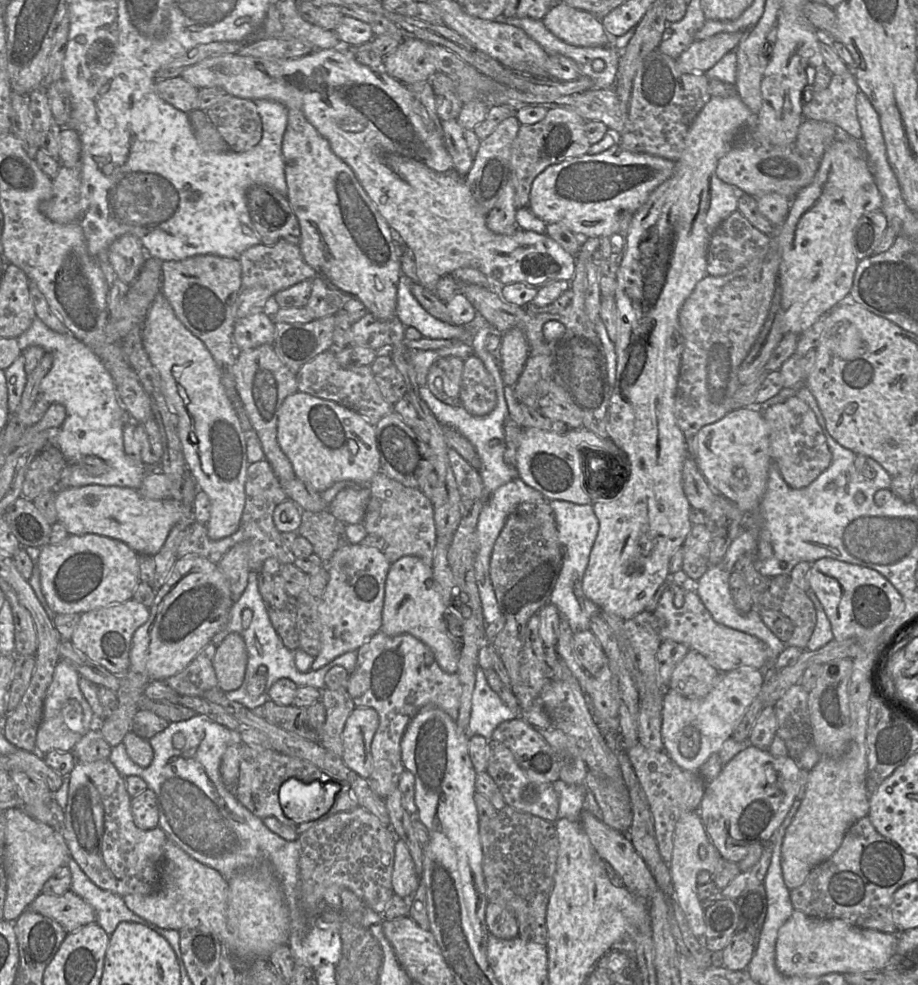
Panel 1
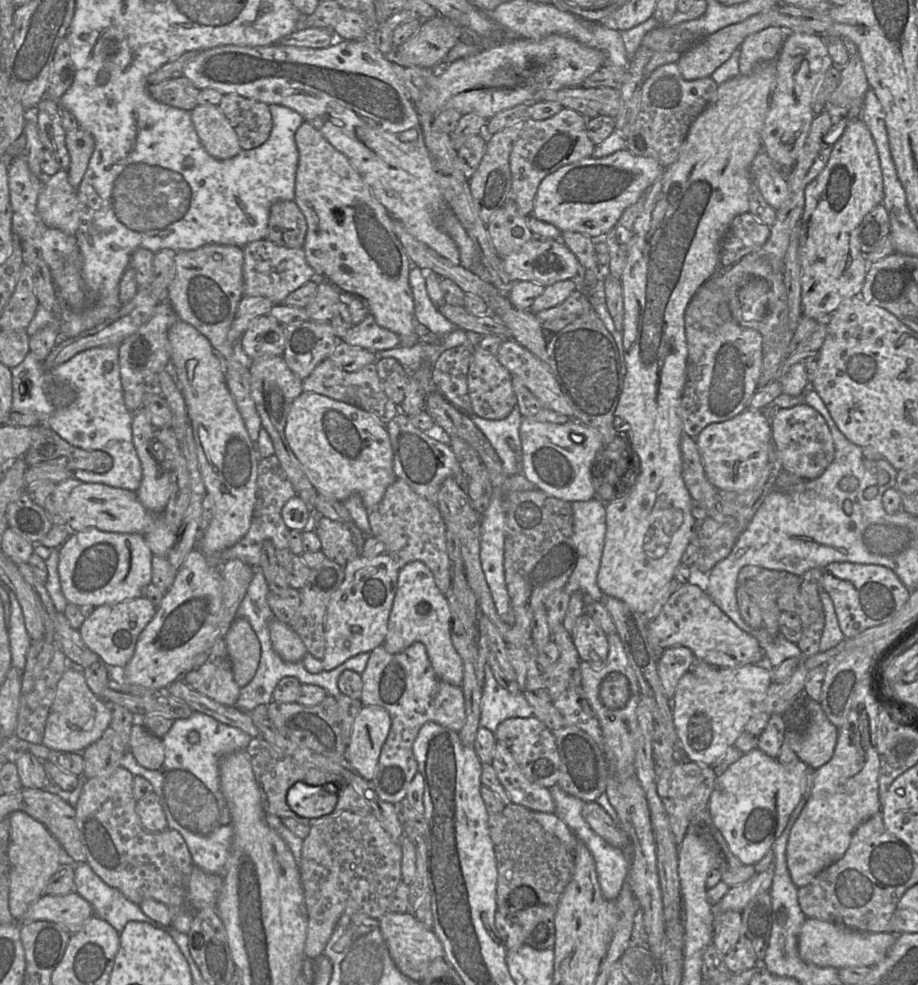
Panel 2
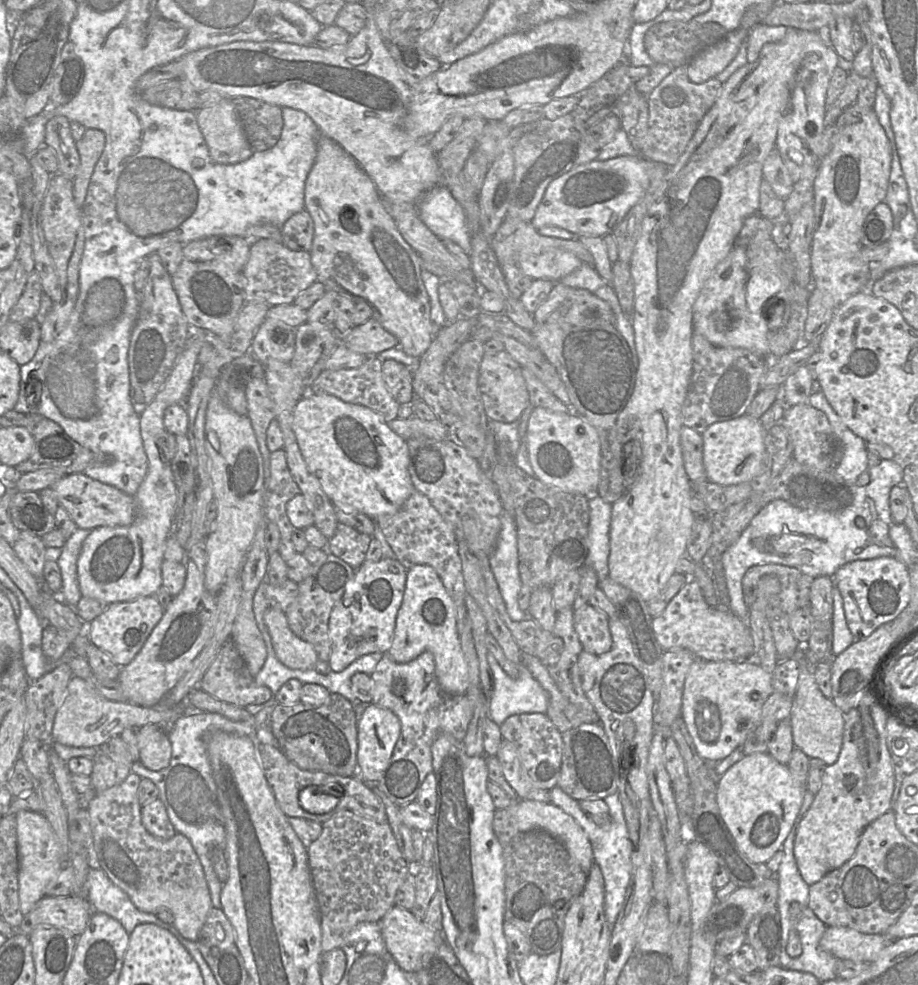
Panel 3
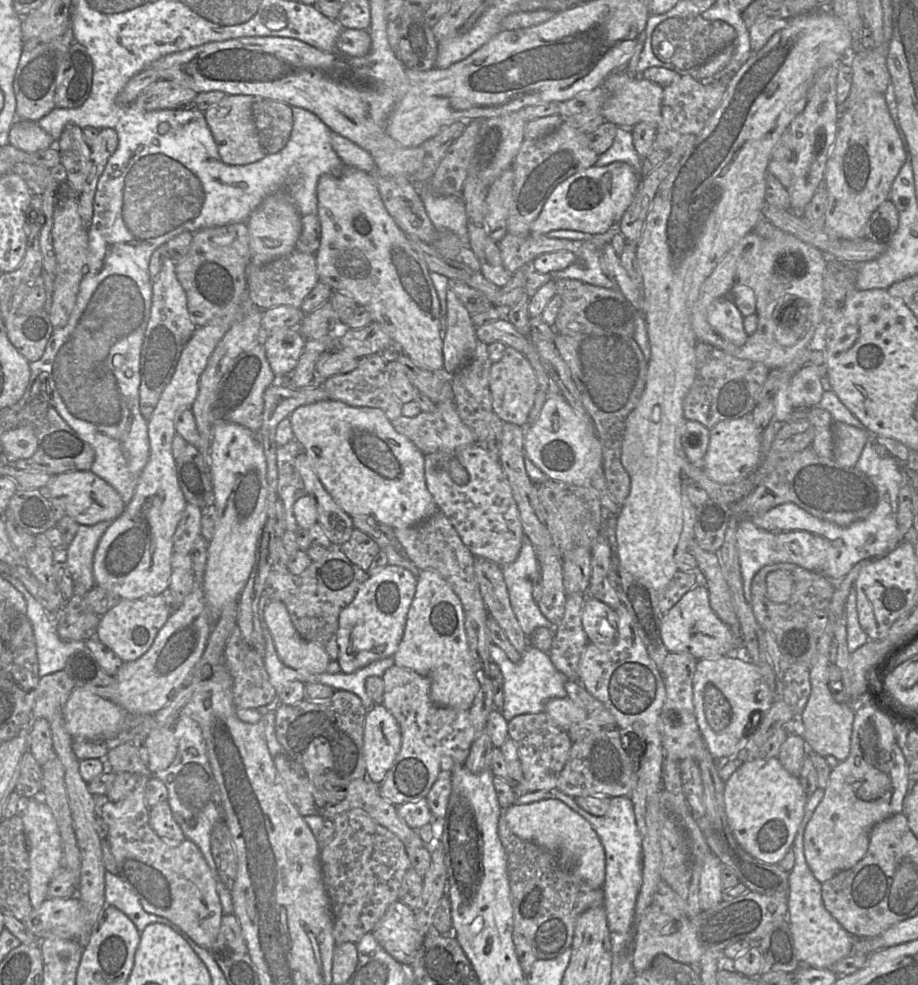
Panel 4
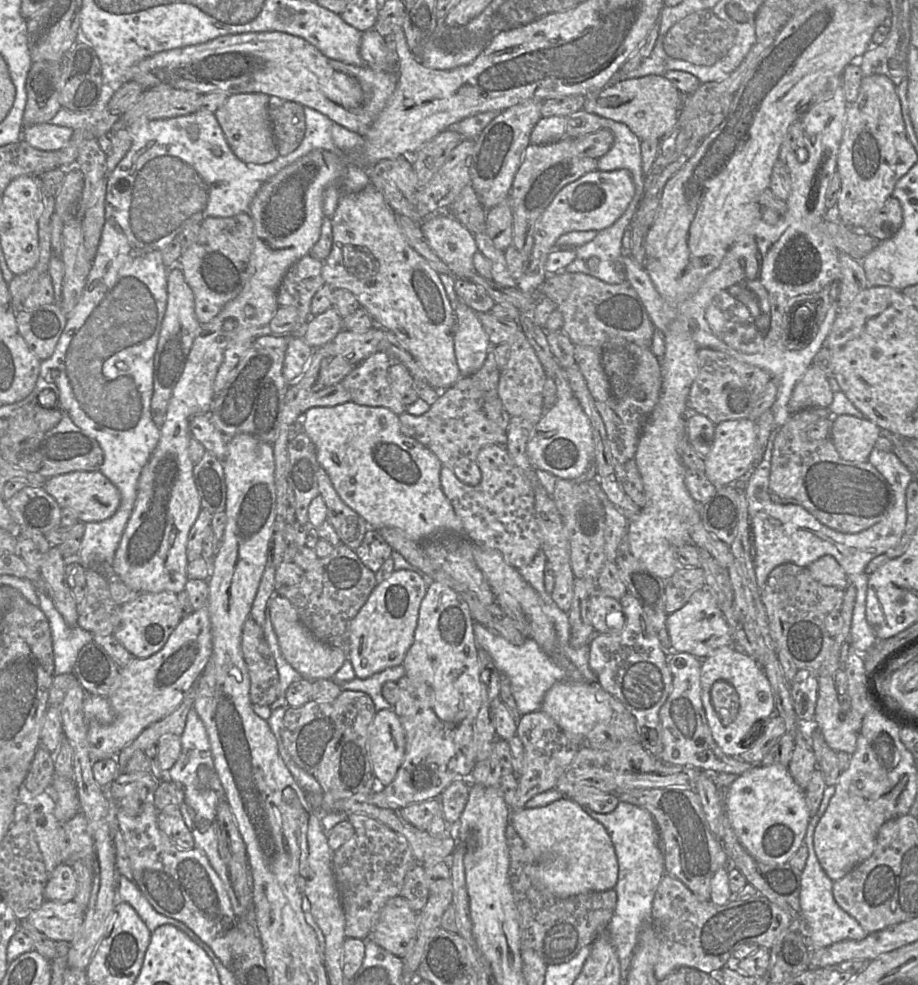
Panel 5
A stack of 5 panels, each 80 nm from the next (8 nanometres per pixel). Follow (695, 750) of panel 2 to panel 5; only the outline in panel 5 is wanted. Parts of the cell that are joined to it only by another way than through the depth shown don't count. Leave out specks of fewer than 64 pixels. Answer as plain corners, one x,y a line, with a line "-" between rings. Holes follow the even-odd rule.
733,645
717,650
701,663
701,697
712,736
731,757
747,751
760,721
768,720
776,712
772,687
762,668

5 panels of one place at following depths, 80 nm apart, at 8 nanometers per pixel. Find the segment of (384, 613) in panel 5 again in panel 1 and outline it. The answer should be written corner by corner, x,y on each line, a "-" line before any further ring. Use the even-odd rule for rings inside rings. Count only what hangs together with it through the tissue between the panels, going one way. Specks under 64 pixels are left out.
351,543
338,549
329,561
323,563
329,573
329,581
318,606
321,649
311,665
312,671
330,664
334,659
345,653
357,651
381,631
385,582
390,565
391,563
386,559
382,551
362,544

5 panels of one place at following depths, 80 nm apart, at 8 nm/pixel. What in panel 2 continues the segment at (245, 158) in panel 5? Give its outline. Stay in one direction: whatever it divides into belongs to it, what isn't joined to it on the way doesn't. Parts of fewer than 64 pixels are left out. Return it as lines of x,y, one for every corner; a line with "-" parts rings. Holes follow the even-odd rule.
197,105
190,114
199,140
210,156
226,160
243,150
235,130
218,105

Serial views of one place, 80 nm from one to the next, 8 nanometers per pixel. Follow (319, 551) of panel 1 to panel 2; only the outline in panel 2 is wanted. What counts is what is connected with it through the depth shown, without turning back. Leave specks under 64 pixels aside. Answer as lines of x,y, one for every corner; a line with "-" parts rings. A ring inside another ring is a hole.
319,517
313,530
319,537
321,551
327,559
344,566
362,555
366,535
353,522

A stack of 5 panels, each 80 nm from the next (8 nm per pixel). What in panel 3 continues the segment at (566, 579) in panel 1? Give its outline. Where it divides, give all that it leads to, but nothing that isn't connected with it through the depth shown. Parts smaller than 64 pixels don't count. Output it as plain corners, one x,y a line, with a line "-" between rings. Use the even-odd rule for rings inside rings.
594,494
589,498
589,508
588,555
582,567
595,571
600,586
608,577
612,504

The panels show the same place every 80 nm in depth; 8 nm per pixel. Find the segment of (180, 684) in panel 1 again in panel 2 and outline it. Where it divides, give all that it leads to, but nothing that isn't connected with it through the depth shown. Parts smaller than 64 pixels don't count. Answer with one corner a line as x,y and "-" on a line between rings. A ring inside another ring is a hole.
224,639
214,642
207,661
185,673
181,680
221,704
236,706
241,687
234,680

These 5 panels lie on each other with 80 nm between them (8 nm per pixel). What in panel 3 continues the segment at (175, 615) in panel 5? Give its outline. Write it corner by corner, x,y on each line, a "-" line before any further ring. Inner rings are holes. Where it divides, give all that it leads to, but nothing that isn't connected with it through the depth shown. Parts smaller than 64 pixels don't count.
154,596
112,603
85,625
85,634
91,644
106,652
121,668
128,665
139,653
152,630
163,617
164,611

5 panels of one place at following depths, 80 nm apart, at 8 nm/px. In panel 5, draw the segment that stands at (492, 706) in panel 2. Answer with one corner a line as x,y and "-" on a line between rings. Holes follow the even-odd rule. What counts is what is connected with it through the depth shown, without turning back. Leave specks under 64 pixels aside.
474,623
474,634
477,646
489,654
495,669
507,678
518,713
521,715
540,711
546,692
555,684
569,678
567,672
531,637
525,638
521,645
514,645
479,623

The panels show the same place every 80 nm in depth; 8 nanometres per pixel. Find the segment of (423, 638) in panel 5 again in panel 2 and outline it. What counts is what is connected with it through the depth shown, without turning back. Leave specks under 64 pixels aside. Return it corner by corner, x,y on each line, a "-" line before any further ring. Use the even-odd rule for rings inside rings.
413,561
401,567
388,619
384,649
390,654
398,654
413,643
420,642
426,647
437,676
449,684
460,687
463,680
463,662
453,644
452,626
449,602
436,586
429,568
420,561

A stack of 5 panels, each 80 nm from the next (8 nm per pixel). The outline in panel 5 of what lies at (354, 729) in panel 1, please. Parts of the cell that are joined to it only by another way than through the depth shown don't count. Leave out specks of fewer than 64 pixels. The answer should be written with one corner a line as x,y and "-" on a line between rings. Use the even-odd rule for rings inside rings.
392,709
378,710
368,728
368,750
379,784
389,785
405,758
404,728

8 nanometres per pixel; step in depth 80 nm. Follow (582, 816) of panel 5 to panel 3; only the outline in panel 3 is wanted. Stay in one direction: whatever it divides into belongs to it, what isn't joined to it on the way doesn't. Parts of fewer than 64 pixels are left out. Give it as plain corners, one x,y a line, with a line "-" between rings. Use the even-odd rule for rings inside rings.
517,800
506,808
512,824
521,832
544,830
560,840
582,871
588,873
595,864
593,849
587,834
576,820
553,803

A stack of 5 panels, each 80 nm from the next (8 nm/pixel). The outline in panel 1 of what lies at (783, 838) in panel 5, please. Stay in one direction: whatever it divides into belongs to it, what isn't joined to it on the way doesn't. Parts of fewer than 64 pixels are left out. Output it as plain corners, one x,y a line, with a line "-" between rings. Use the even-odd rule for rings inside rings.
749,744
722,767
721,773
713,781
707,783
697,813
708,837
723,859
738,863
745,858
752,846
764,847
768,844
796,799
801,769
799,763
789,756
773,756
768,750

